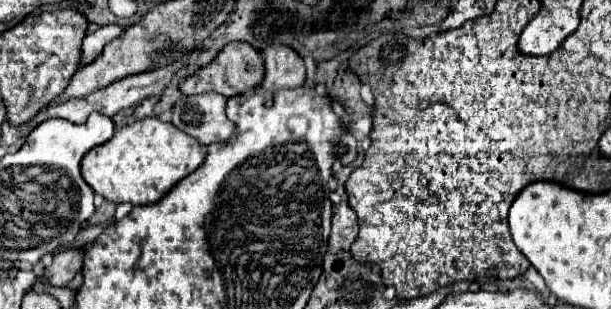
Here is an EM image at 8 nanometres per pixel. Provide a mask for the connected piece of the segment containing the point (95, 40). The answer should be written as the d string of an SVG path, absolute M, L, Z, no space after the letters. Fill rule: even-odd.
M100 26L96 30L90 30L84 36L84 42L82 42L82 62L80 62L80 66L94 62L102 54L104 46L108 42L112 42L118 34L122 34L120 26Z

